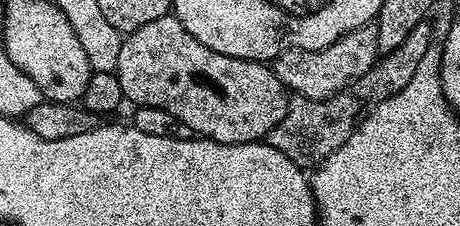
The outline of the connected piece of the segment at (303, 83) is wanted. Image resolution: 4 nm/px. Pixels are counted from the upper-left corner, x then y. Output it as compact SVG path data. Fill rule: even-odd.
M371 23L358 30L350 30L350 34L338 38L338 42L322 50L303 52L300 48L287 48L285 52L276 55L270 67L289 93L304 96L307 100L328 100L358 78L362 78L366 70L375 66L380 55L378 30L375 23Z

